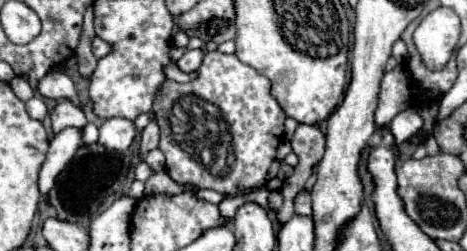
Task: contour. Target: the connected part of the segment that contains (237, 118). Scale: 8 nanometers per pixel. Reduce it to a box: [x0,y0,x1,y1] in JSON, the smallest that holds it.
[152,50,286,198]

